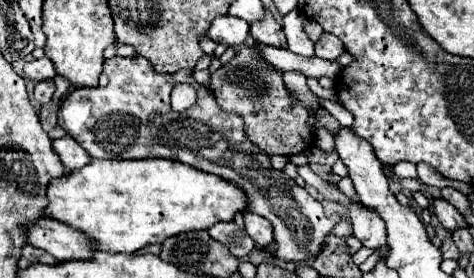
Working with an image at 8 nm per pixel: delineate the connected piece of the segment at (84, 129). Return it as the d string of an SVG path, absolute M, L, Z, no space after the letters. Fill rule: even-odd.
M113 56L103 62L103 72L109 78L105 88L77 88L69 92L59 106L59 126L93 158L167 158L217 174L239 184L251 202L249 210L273 224L277 236L275 256L279 260L307 262L323 250L325 236L335 228L339 218L325 216L323 206L305 188L297 186L285 172L275 170L269 156L247 138L243 118L223 112L215 94L203 90L203 86L195 82L191 70L157 74L145 58ZM177 82L187 82L197 90L197 102L185 112L171 110L169 94ZM219 158L221 166L211 162Z

